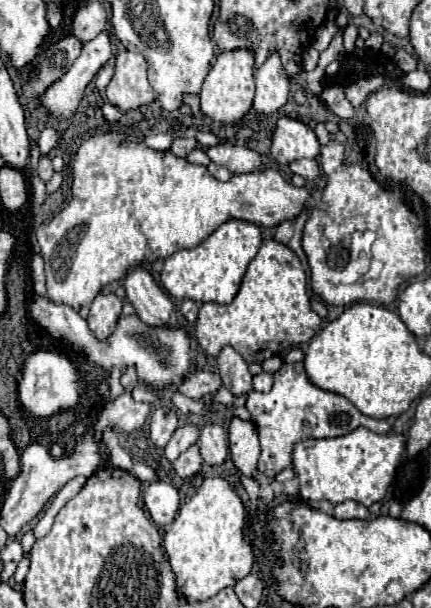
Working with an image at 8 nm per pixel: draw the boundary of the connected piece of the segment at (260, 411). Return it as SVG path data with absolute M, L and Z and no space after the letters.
M303 362L283 364L281 370L275 372L275 382L269 392L251 392L247 400L247 408L251 412L251 420L257 424L259 440L261 440L261 458L259 472L273 478L285 468L291 468L293 448L297 442L309 438L335 438L353 432L359 426L365 426L377 434L387 434L387 420L377 420L361 414L347 398L323 390L311 384Z

